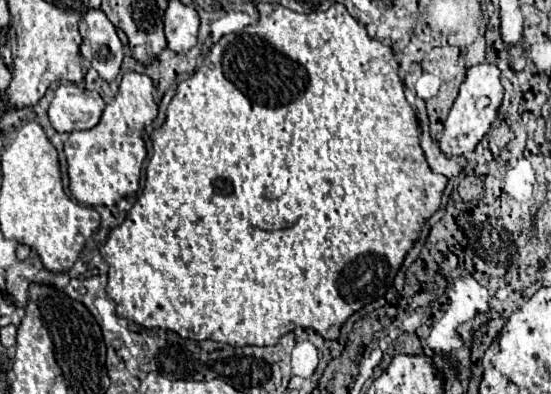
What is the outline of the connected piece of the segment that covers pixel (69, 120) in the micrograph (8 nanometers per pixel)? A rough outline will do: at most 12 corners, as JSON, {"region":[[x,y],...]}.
{"region":[[61,84],[49,106],[59,134],[89,130],[105,102],[97,92]]}

